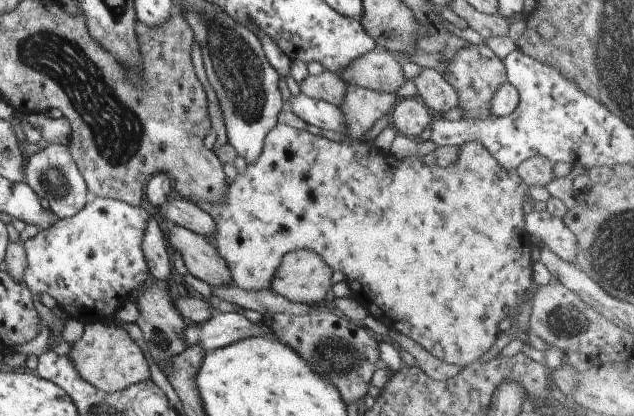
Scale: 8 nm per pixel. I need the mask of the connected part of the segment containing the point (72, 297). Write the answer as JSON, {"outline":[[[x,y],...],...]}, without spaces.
{"outline":[[[95,197],[73,217],[57,218],[49,229],[38,231],[24,241],[26,265],[22,281],[34,297],[42,293],[53,297],[59,310],[64,314],[65,321],[75,319],[82,324],[99,322],[103,324],[113,320],[117,310],[129,301],[131,291],[140,292],[144,288],[149,274],[141,251],[141,237],[149,217],[141,206],[131,207],[122,201]]]}

